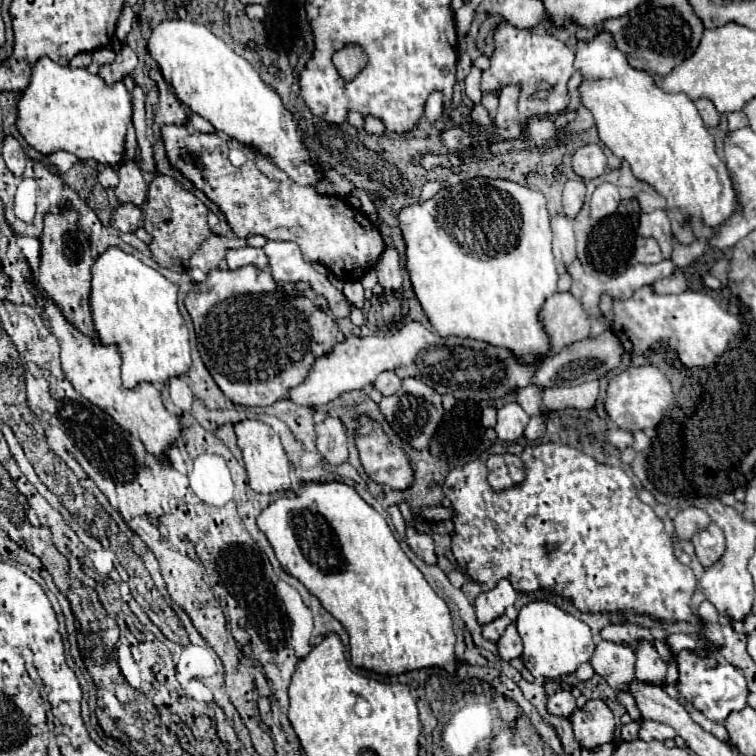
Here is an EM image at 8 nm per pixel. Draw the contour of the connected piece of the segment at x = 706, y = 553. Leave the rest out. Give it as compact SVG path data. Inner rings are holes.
M710 523L706 529L698 531L698 535L694 535L692 543L694 543L696 557L702 563L702 567L714 565L722 557L724 549L726 549L722 529L718 525L714 525L714 523Z

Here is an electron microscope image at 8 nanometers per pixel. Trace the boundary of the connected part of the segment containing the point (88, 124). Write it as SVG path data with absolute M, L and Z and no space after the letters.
M40 57L32 69L30 85L22 91L16 101L16 129L24 137L24 141L44 155L52 155L58 151L66 151L76 155L82 161L98 161L104 165L118 167L124 153L124 137L126 127L132 119L132 95L124 87L124 83L106 85L98 75L90 75L86 69L62 67L48 57Z

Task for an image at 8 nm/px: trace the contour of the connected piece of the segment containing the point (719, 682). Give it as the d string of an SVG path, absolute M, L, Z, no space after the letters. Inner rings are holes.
M684 649L678 653L678 671L680 671L680 679L676 689L708 719L722 723L730 713L746 707L748 687L738 667L724 661L716 661L716 659L700 659L692 651Z

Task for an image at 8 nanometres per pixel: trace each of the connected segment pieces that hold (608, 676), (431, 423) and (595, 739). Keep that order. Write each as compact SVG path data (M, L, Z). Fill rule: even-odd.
M600 641L596 645L594 657L590 659L594 671L606 679L606 683L616 691L626 691L634 681L636 655L630 647L616 645L610 641Z
M414 377L404 379L398 393L394 393L390 397L384 397L380 401L380 409L386 415L392 429L402 439L406 439L414 449L426 449L428 447L428 441L434 435L434 431L436 431L436 427L438 427L438 423L442 419L442 413L444 413L440 393L434 391L432 387L428 387L426 383L414 379Z
M592 699L582 709L576 709L572 715L572 729L578 745L586 751L592 751L600 745L614 741L614 715L604 701Z

